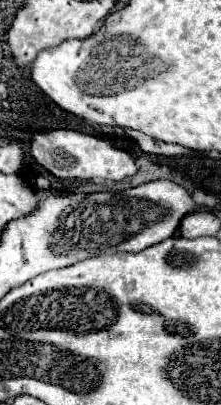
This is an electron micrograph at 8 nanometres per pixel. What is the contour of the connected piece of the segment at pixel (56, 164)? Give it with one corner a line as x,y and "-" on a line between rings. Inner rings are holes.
53,129
53,131
33,135
29,153
39,165
43,165
49,173
61,179
101,177
101,179
111,179
111,181
123,181
125,177
131,177
137,173
137,165
131,153
115,149
105,139
71,131
71,129

